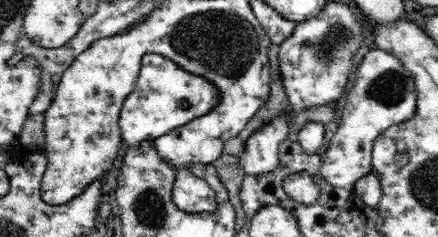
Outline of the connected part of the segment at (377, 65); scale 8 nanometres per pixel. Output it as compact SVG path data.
M376 48L367 52L358 65L355 83L338 110L338 128L321 161L319 175L331 186L350 188L372 171L373 144L385 130L407 122L416 113L414 81L398 59Z

